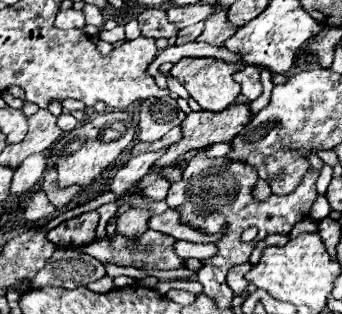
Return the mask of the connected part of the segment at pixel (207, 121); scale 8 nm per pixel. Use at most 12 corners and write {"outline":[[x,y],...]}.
{"outline":[[248,104],[190,112],[182,140],[152,170],[172,168],[186,152],[232,142],[250,122]]}

